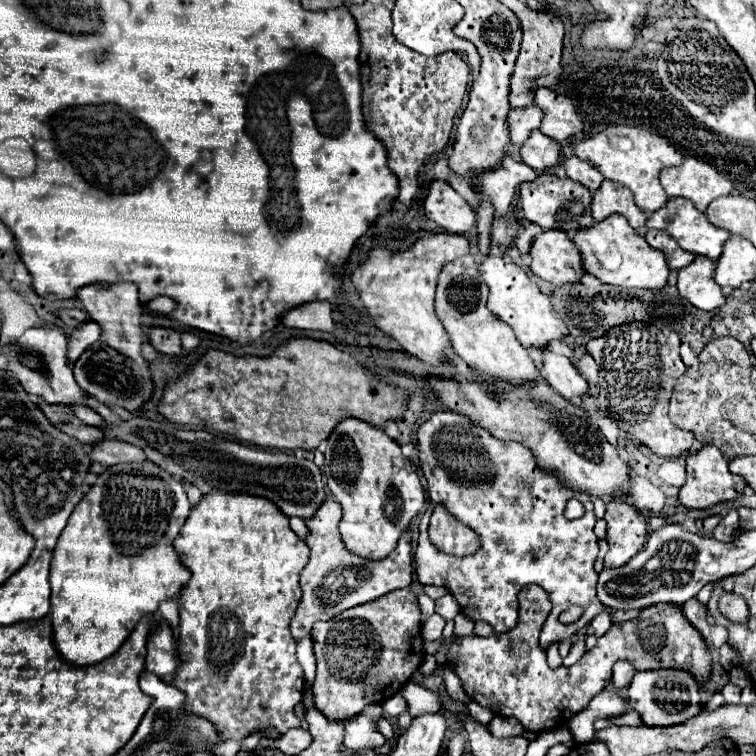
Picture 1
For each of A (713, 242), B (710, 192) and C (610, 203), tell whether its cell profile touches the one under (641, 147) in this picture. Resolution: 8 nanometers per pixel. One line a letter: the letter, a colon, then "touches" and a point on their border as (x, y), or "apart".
A: touches (660, 208)
B: touches (659, 177)
C: touches (631, 194)

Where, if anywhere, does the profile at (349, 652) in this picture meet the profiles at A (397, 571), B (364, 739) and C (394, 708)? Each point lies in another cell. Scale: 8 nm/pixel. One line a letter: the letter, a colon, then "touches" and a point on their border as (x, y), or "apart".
A: touches (356, 605)
B: touches (361, 711)
C: touches (390, 697)

